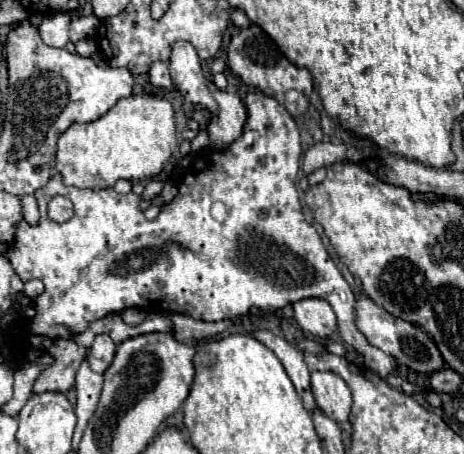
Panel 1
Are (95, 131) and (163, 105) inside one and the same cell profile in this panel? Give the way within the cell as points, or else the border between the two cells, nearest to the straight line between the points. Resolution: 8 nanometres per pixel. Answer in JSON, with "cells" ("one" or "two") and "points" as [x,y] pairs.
{"cells":"one","points":[[110,120],[147,125]]}

